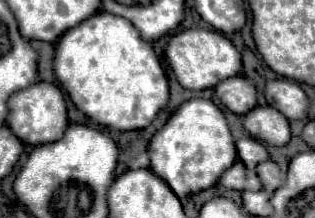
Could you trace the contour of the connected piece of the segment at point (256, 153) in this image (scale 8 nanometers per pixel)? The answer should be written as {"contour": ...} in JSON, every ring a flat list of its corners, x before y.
{"contour":[[252,137,238,139,238,141,236,141,236,149,238,149,240,161,242,161,250,171,254,171,258,163,268,161,268,151,266,151,266,147,264,147,260,141,252,139]]}

